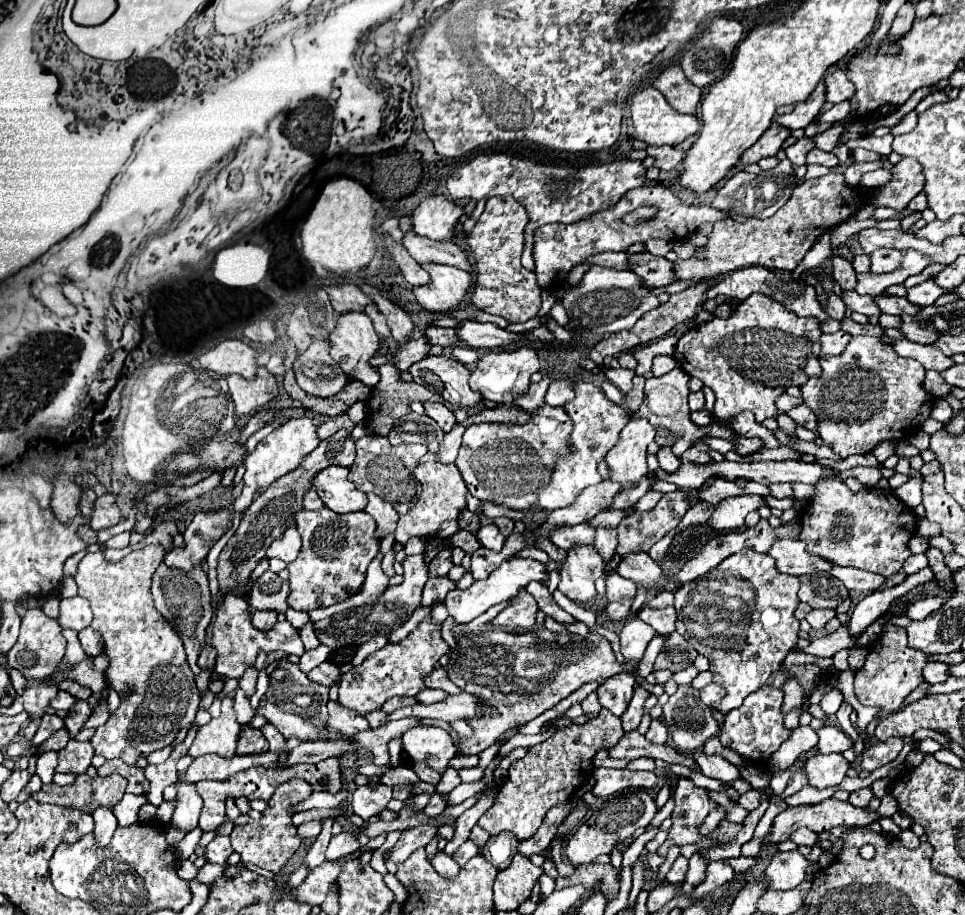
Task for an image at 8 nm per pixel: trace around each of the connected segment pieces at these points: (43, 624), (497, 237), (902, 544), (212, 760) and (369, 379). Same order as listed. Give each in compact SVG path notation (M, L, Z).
M29 609L21 621L21 633L13 649L7 653L7 663L9 667L17 669L23 677L33 677L33 679L45 679L49 673L57 669L65 655L65 637L61 635L61 625L47 617L41 609Z
M491 197L485 205L485 211L465 239L477 267L477 283L471 295L471 305L485 313L503 315L511 323L511 311L515 311L515 323L523 323L535 317L541 309L541 287L537 285L535 273L521 267L523 229L527 221L529 217L525 209L513 201L513 197Z
M819 481L803 515L799 513L799 525L799 539L807 543L807 553L823 557L835 565L883 575L885 589L905 581L907 575L903 563L911 555L907 543L917 533L917 517L913 509L895 497L893 489L883 491L877 487L861 487L857 493L851 493L843 481Z
M265 751L265 753L253 753L253 755L235 755L231 759L219 757L219 755L201 755L197 757L189 769L185 771L185 779L189 783L201 781L201 779L225 779L239 771L245 771L249 767L273 767L279 761L277 751Z
M349 311L349 313L339 315L335 329L329 333L329 343L331 343L331 357L333 357L333 361L339 363L339 367L341 367L347 375L351 375L351 377L363 381L363 383L369 385L369 387L375 387L375 385L379 383L379 373L377 373L375 367L369 365L369 359L379 351L381 339L379 339L379 335L375 333L373 323L371 323L371 319L369 319L365 313Z

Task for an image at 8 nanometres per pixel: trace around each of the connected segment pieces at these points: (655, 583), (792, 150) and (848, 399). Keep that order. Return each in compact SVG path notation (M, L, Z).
M647 553L625 555L621 559L621 563L617 565L617 573L625 579L635 581L637 585L647 587L647 589L657 589L659 585L663 585L663 581L665 583L669 581L669 577L663 575L661 567Z
M803 137L803 139L799 139L797 143L793 143L791 147L787 147L785 153L787 153L787 159L789 159L793 165L805 165L805 157L807 157L807 153L809 153L813 147L815 147L815 141Z
M853 337L845 351L835 357L821 357L821 375L809 377L801 387L803 401L817 415L817 435L833 453L841 457L871 453L881 441L901 441L911 437L921 423L931 415L931 395L923 389L925 369L913 359L897 357L889 345L881 345L877 337Z

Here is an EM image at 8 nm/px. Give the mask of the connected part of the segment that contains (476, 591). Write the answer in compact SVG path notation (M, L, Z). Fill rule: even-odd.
M513 557L509 561L503 561L487 579L483 581L473 581L473 585L465 591L449 591L445 605L449 609L449 615L455 619L455 623L469 623L473 621L477 615L485 613L489 607L509 601L513 597L517 597L519 589L523 589L527 583L531 581L547 581L549 579L549 571L543 563L535 561L535 559L521 559L521 557Z

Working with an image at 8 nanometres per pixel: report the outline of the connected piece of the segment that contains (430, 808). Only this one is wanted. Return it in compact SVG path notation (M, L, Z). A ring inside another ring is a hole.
M433 793L431 795L431 801L429 801L429 805L425 807L425 813L429 815L429 817L437 817L437 815L441 815L443 811L445 811L445 801L443 801L443 797L441 797L441 793Z

